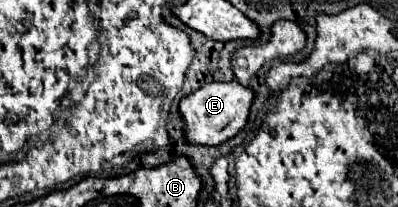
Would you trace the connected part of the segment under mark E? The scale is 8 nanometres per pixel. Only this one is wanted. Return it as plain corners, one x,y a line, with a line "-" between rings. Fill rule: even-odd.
236,80
210,82
210,84
204,84
190,94
186,94
178,106
178,114
184,122
182,132
184,132
186,142
204,144
204,146
218,146
218,144
230,140
246,124
252,100
254,100
252,90
242,86
242,84
236,84

